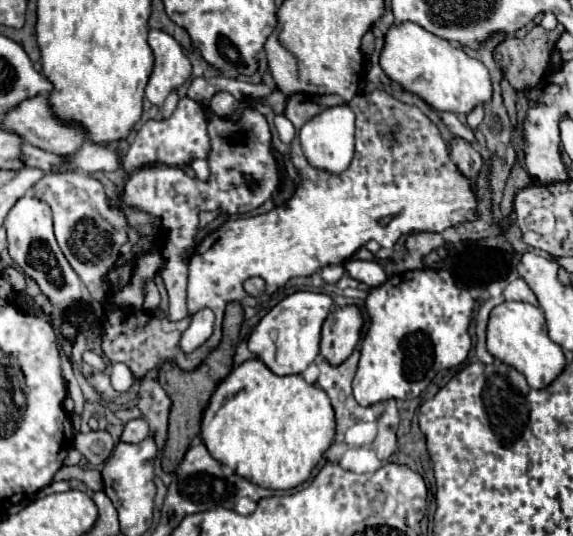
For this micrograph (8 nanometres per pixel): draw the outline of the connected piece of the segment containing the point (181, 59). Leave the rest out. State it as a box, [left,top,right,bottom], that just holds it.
[145,29,191,107]

